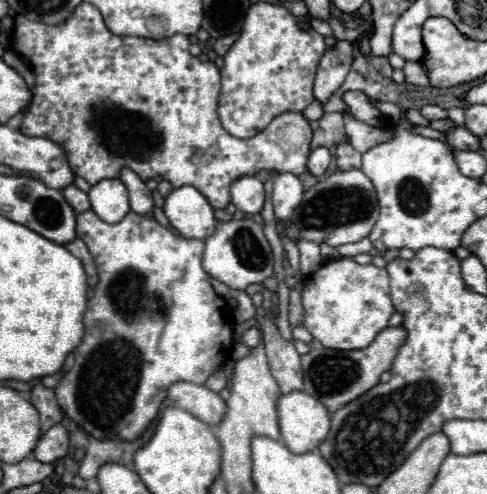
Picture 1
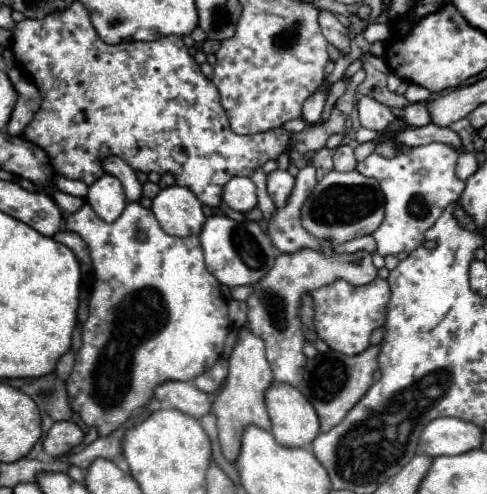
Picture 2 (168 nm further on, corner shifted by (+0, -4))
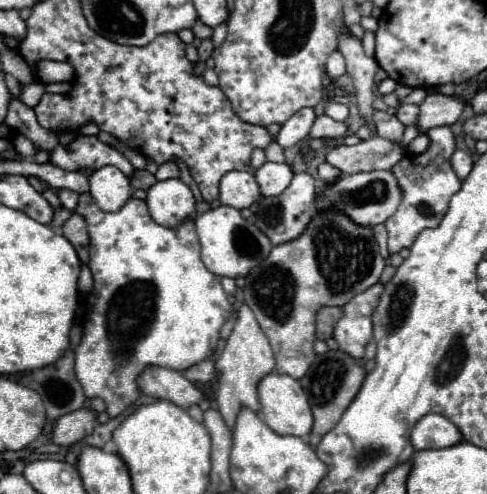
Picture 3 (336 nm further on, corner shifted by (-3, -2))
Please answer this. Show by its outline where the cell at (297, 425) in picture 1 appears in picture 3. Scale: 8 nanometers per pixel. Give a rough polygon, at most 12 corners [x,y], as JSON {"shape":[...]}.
{"shape":[[299,380],[259,382],[259,416],[277,434],[307,436],[311,414]]}

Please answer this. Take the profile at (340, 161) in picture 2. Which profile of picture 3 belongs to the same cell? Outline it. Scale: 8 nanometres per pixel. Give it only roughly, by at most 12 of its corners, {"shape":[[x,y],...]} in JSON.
{"shape":[[407,126],[401,144],[371,136],[335,146],[325,160],[343,174],[391,170],[419,136]]}

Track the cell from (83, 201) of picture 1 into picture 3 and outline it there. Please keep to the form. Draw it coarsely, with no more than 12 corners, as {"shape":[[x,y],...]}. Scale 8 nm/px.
{"shape":[[59,190],[57,196],[67,210],[75,210],[79,194]]}

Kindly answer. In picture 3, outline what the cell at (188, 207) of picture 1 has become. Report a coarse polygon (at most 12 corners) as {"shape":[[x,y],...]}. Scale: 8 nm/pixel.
{"shape":[[181,180],[147,190],[151,218],[167,228],[195,218],[195,198]]}

